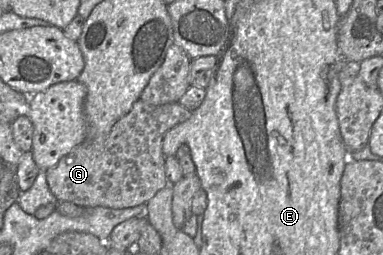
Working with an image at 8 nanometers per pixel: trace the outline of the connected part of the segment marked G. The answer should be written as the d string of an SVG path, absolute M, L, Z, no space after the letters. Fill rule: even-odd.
M142 100L134 102L131 110L119 119L112 127L110 133L106 138L97 138L93 140L85 140L81 144L77 145L71 152L63 156L58 163L45 171L48 186L51 192L55 195L58 201L68 201L84 208L91 208L96 206L104 206L110 208L129 208L146 204L160 189L167 185L170 185L165 174L165 156L162 150L162 140L164 135L175 125L186 121L192 112L179 104L178 102L167 103L163 105L150 105Z

